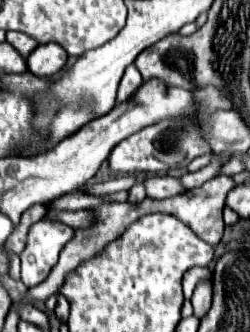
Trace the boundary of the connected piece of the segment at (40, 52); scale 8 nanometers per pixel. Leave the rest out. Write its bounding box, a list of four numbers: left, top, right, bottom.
[28,44,68,76]

